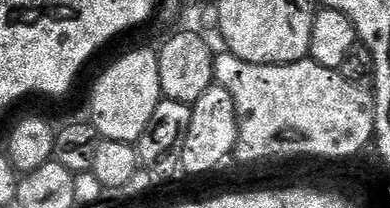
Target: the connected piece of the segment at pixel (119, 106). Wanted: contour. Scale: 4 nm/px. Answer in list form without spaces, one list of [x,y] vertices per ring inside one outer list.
[[[131,51],[111,63],[91,87],[89,122],[94,125],[100,140],[136,144],[145,133],[145,125],[153,118],[157,105],[164,99],[161,89],[159,57],[152,51]]]

